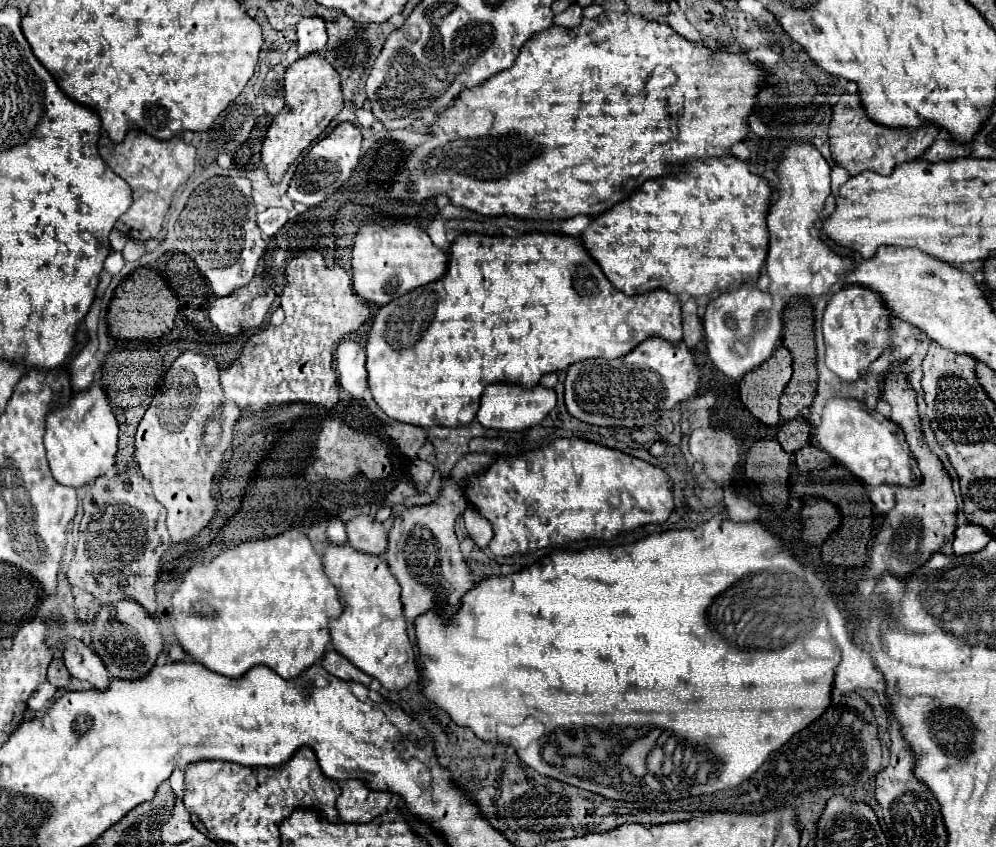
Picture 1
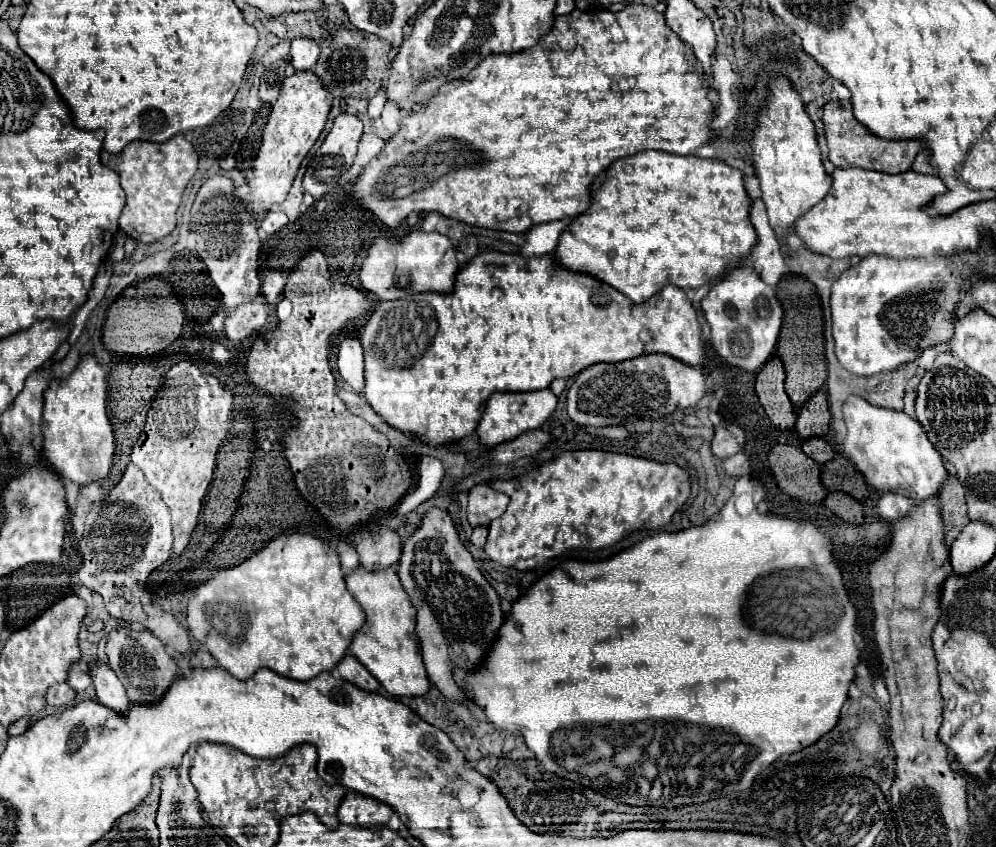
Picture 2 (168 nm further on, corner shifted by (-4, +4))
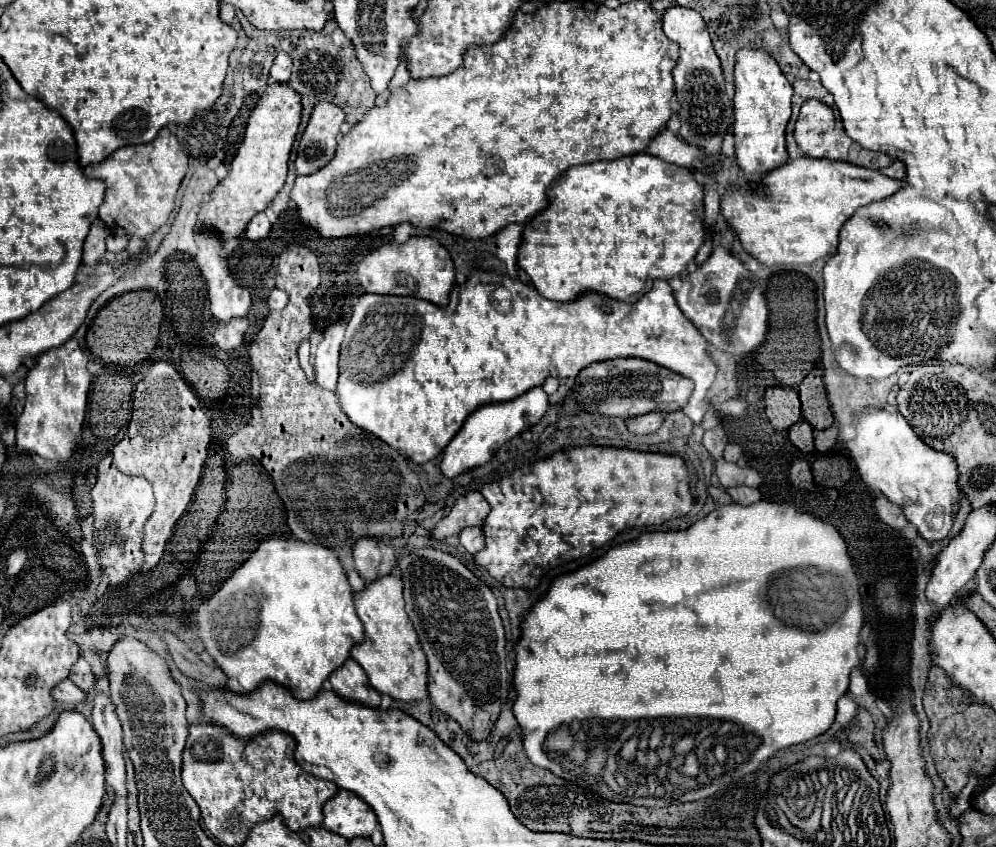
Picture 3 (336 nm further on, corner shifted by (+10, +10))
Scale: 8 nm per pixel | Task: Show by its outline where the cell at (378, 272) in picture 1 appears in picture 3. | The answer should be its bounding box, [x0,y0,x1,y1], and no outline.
[356,237,456,307]

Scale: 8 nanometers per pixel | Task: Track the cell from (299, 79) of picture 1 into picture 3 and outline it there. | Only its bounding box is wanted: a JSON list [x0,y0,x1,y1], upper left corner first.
[196,85,302,241]

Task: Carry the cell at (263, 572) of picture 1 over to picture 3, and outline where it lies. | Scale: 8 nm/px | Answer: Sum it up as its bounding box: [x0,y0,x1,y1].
[196,539,364,701]

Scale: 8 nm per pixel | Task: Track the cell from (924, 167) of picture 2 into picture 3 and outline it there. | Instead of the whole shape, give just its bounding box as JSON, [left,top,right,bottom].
[880,161,904,181]

